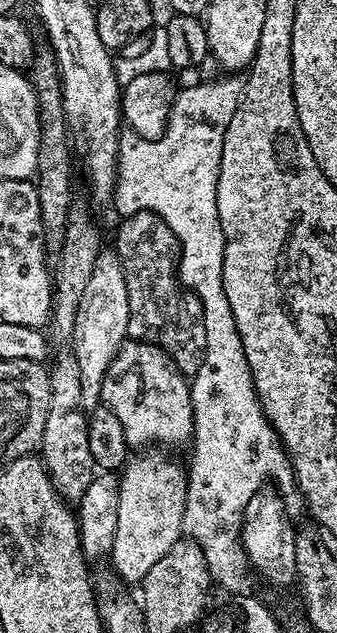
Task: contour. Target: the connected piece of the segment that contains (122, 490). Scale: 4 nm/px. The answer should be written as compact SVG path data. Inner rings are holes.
M151 453L140 454L143 455L140 459L132 458L122 468L117 501L117 537L113 537L109 556L116 573L125 582L135 585L142 584L145 573L149 573L155 562L161 561L161 557L165 557L165 553L169 553L169 549L173 549L175 542L184 534L182 517L185 515L187 471L163 455L147 454Z

